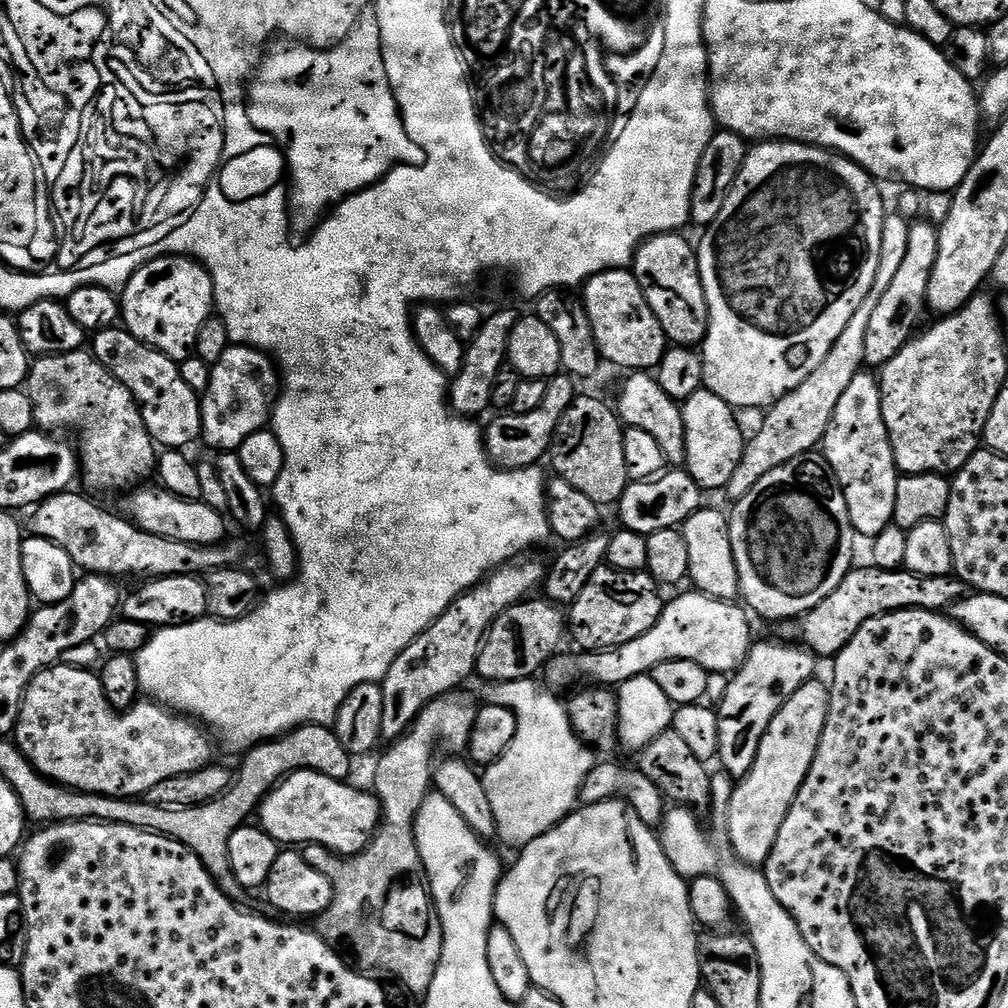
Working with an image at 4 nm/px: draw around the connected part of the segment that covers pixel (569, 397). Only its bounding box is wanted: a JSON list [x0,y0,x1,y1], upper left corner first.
[484,374,577,468]

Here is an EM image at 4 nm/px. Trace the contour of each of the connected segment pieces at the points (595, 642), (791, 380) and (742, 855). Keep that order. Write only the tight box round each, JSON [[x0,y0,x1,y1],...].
[[566,567,666,652],[698,140,886,410],[726,678,830,866]]

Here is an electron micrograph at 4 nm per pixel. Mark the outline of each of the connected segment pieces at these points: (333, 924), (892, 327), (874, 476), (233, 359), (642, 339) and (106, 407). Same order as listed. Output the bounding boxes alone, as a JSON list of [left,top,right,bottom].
[[301,687,482,998],[864,218,940,369],[822,371,900,538],[200,346,282,453],[582,268,670,370],[26,350,158,492]]

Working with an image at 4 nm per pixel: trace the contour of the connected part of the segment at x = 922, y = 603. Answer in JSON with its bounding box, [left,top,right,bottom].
[779,566,966,658]

